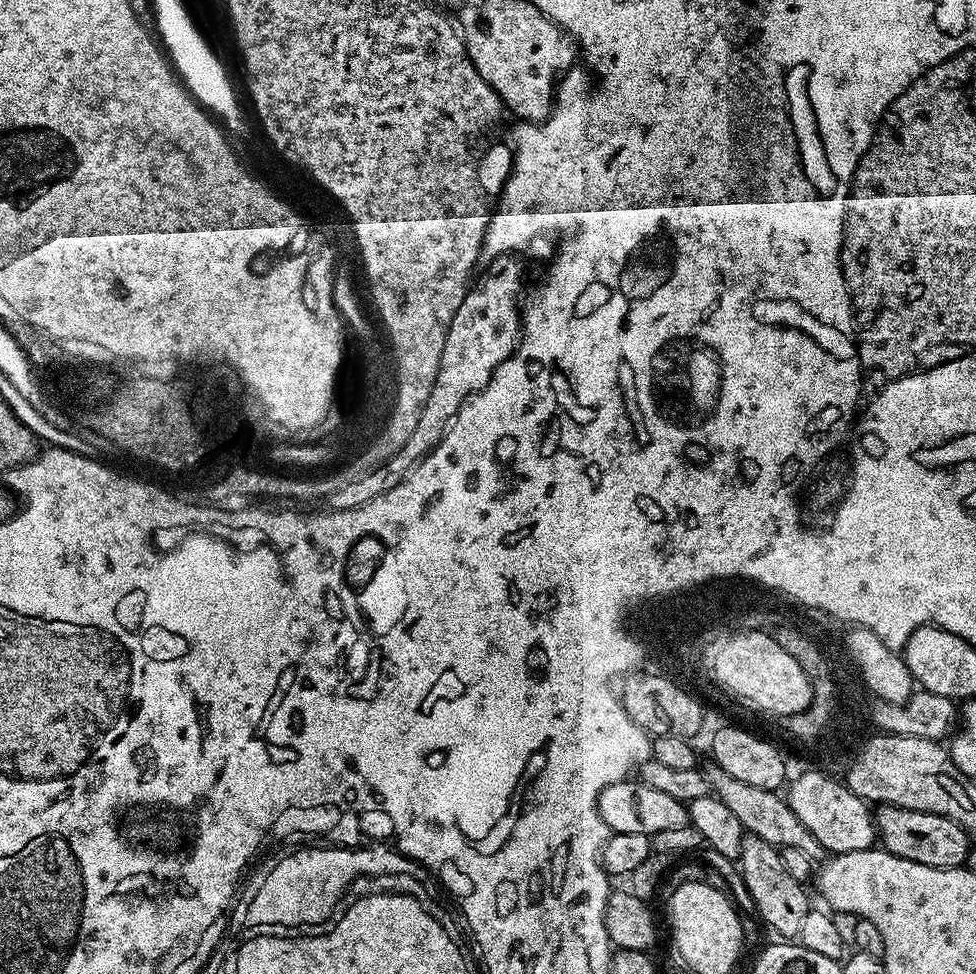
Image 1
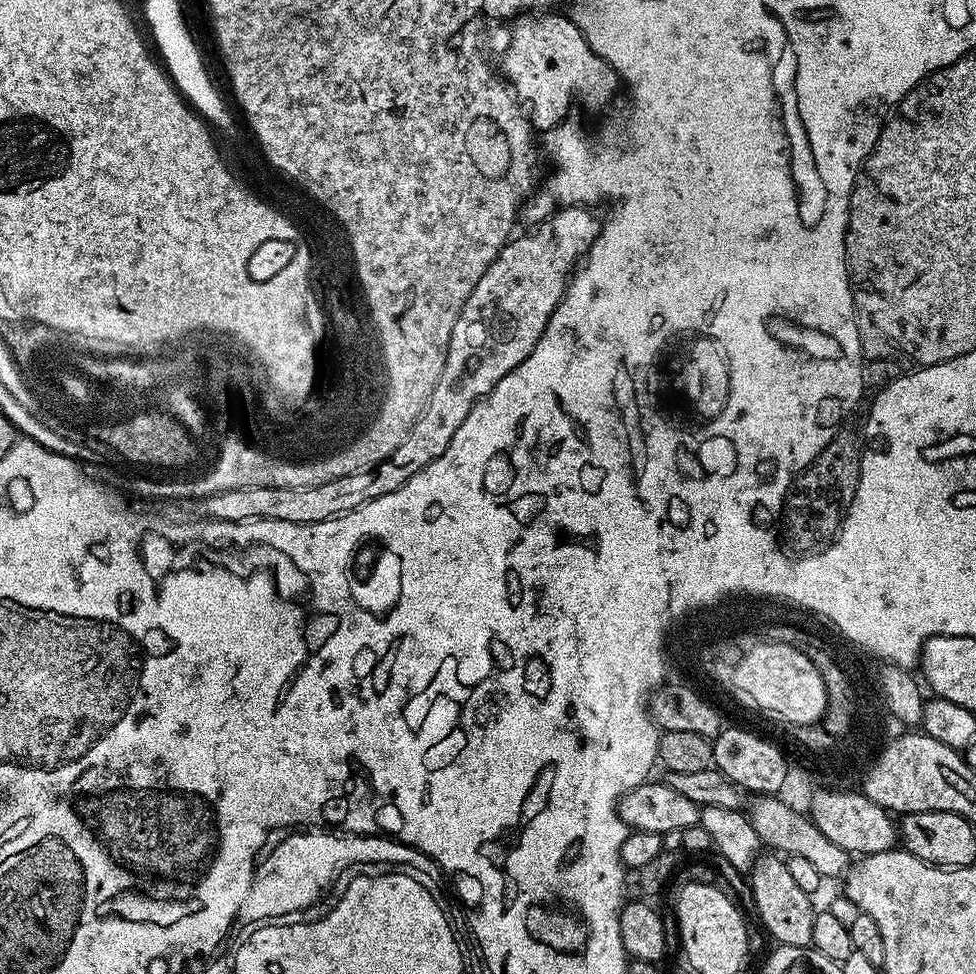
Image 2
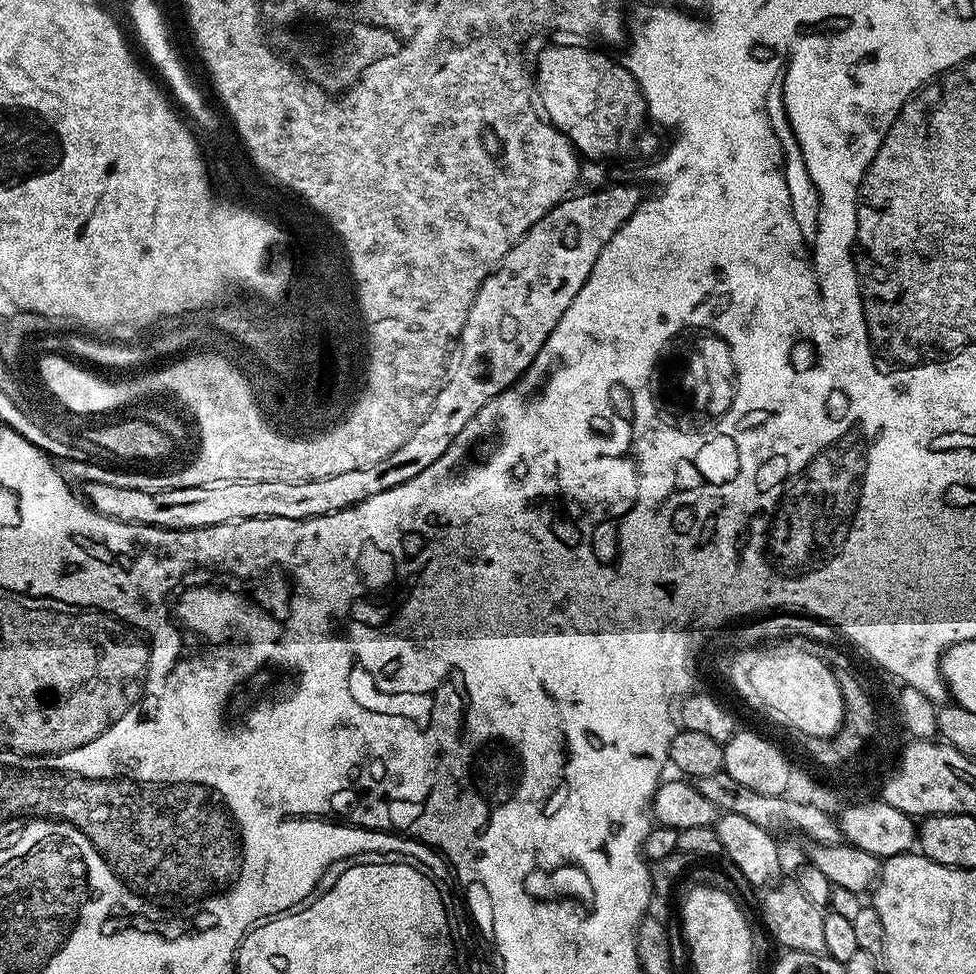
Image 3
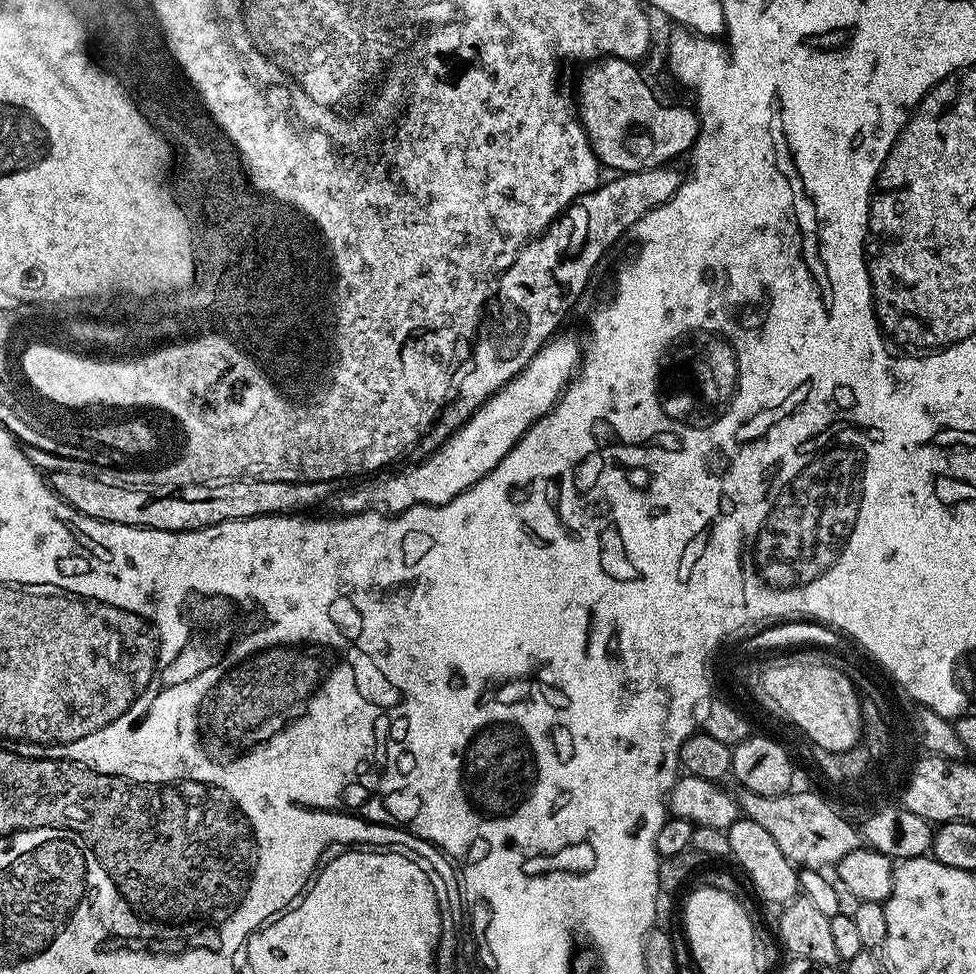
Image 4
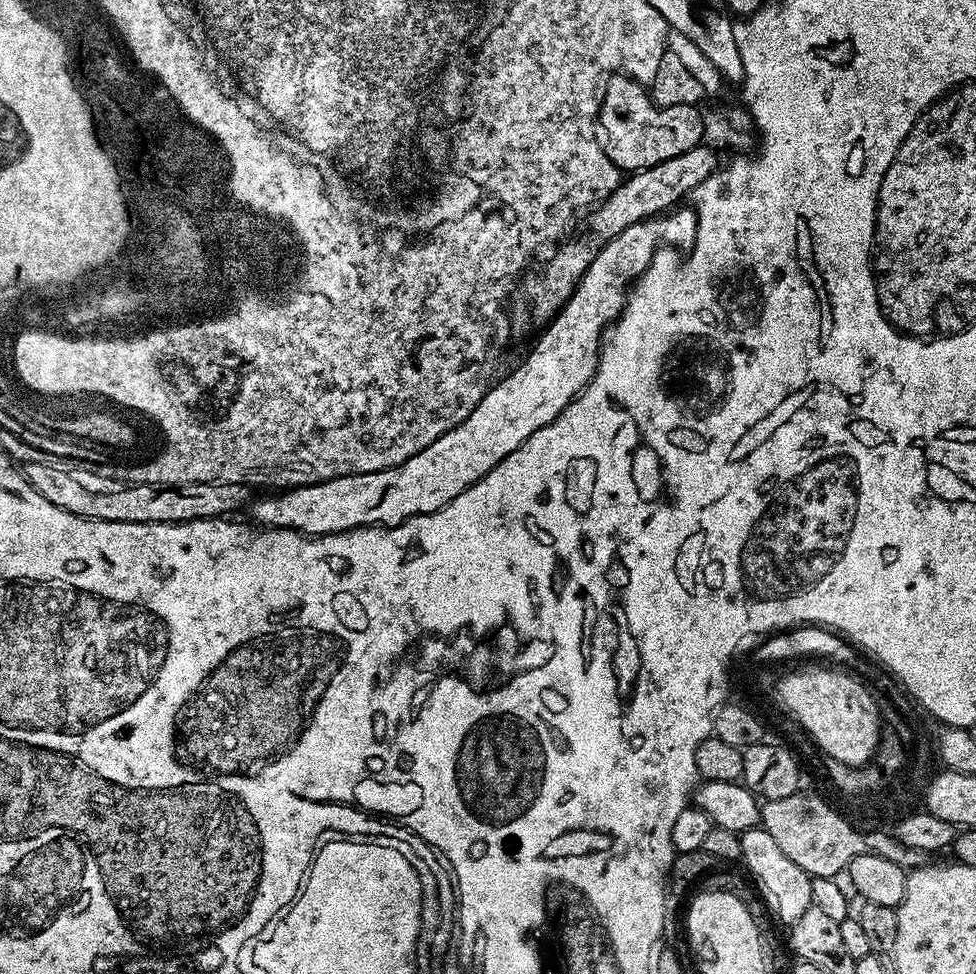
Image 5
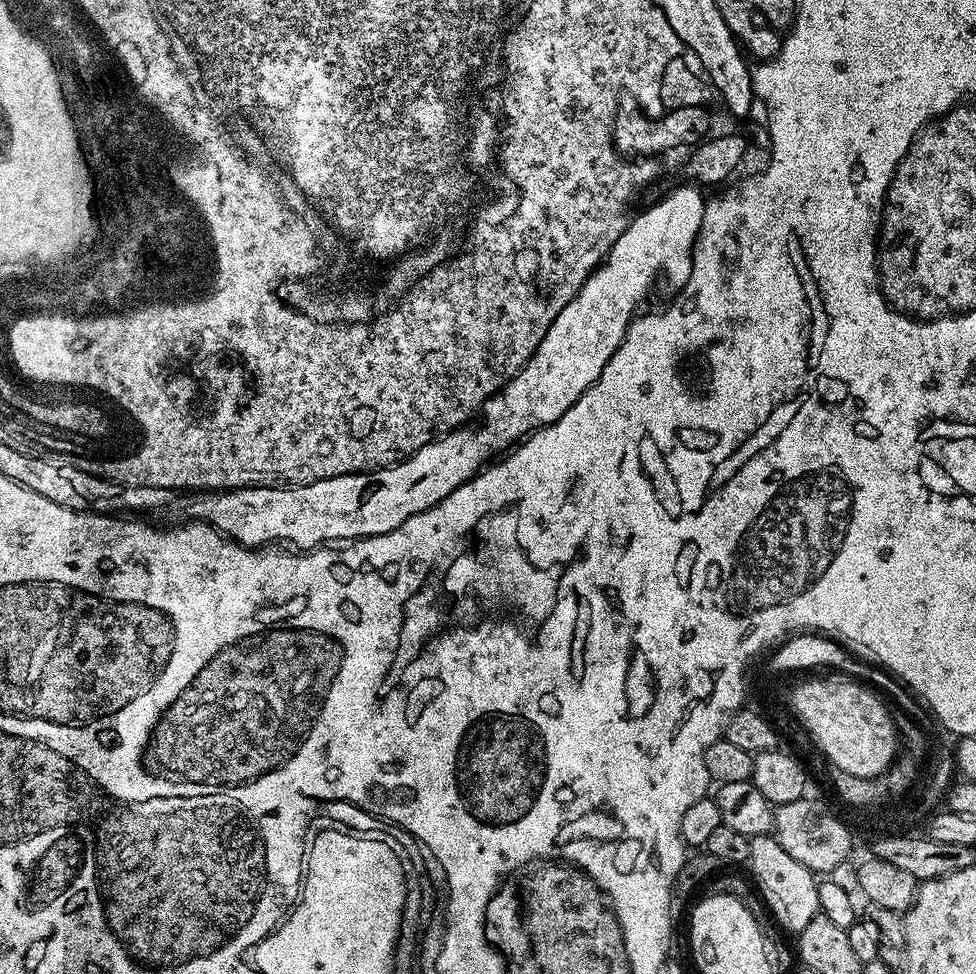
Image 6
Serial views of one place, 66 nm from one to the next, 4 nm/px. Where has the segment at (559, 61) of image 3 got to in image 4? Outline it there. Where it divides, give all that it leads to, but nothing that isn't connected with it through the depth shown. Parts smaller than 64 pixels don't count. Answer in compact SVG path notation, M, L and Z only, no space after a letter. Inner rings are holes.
M604 58L593 63L580 84L580 104L578 100L578 124L587 136L596 159L605 169L613 168L616 174L646 171L651 168L671 165L680 155L683 157L692 149L692 144L700 136L702 127L697 113L691 107L682 108L678 104L663 104L652 93L650 85L644 81L637 65L630 60Z

